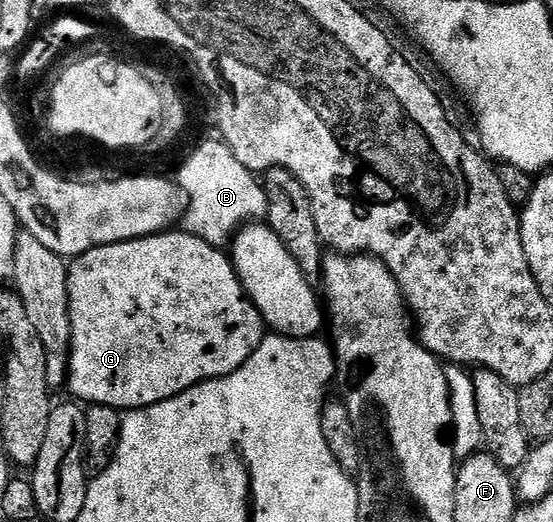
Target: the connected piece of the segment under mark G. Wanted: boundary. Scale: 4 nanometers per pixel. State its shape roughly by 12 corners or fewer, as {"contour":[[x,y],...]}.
{"contour":[[185,231],[71,258],[77,402],[225,377],[264,318]]}

